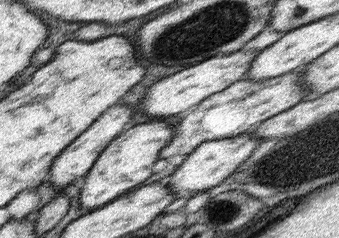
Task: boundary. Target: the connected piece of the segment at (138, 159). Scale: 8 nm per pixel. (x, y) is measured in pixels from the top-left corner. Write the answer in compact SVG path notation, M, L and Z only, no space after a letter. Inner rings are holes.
M164 121L140 123L122 135L118 135L108 149L102 151L90 173L86 175L80 201L84 209L96 209L113 202L122 193L146 181L152 175L152 166L160 158L160 152L174 137L175 127Z

